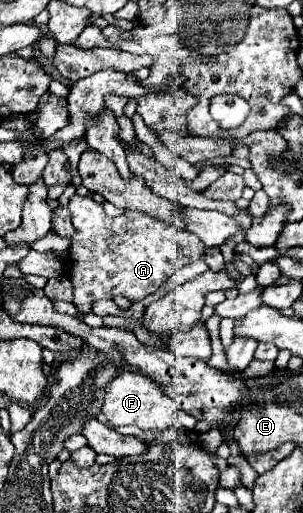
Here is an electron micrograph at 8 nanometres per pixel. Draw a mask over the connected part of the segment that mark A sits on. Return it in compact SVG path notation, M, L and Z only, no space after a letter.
M72 195L68 211L76 233L72 235L70 259L64 263L64 269L70 273L74 291L72 303L80 313L90 313L94 301L114 299L116 295L140 301L154 293L178 269L202 259L204 243L194 233L166 227L164 223L138 211L108 217L102 205L88 195Z

